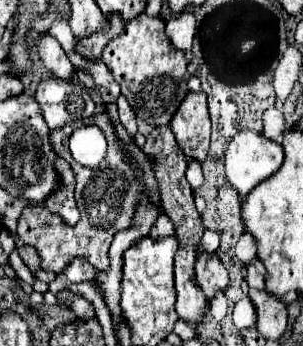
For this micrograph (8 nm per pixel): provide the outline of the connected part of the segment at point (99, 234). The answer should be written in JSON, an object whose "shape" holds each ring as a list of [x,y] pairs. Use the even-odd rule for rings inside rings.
{"shape":[[[105,112],[91,116],[89,120],[77,120],[71,124],[65,124],[65,128],[59,128],[59,130],[51,130],[49,142],[53,142],[53,150],[61,158],[65,158],[75,172],[75,178],[77,178],[75,200],[77,200],[81,218],[75,226],[69,226],[59,214],[47,212],[45,206],[37,206],[37,204],[25,206],[23,214],[19,218],[19,224],[17,224],[17,236],[19,236],[19,240],[23,240],[25,244],[33,246],[39,252],[43,270],[63,272],[63,268],[67,268],[69,260],[73,260],[73,258],[85,258],[95,270],[105,270],[105,268],[109,268],[109,254],[107,252],[109,252],[111,240],[119,230],[125,230],[131,226],[137,196],[141,196],[143,190],[155,192],[155,188],[157,188],[155,178],[153,178],[153,170],[151,170],[151,160],[149,160],[149,156],[143,154],[143,150],[139,146],[133,146],[131,156],[137,160],[137,164],[143,172],[143,180],[139,180],[135,176],[133,168],[125,162],[123,148],[121,148],[121,144],[117,144],[115,130],[113,130],[109,116]],[[87,124],[99,126],[107,138],[107,156],[95,168],[81,166],[79,162],[73,160],[73,156],[69,152],[69,136],[77,128]]]}

